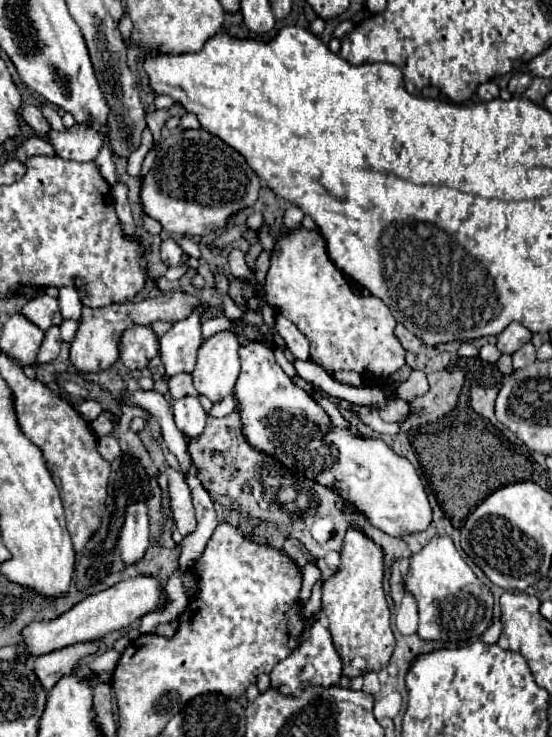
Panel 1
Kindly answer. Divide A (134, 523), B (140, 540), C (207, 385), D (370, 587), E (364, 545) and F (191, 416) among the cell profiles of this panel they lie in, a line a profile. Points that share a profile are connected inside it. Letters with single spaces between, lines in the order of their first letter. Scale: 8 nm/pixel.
A B
C
D E
F

